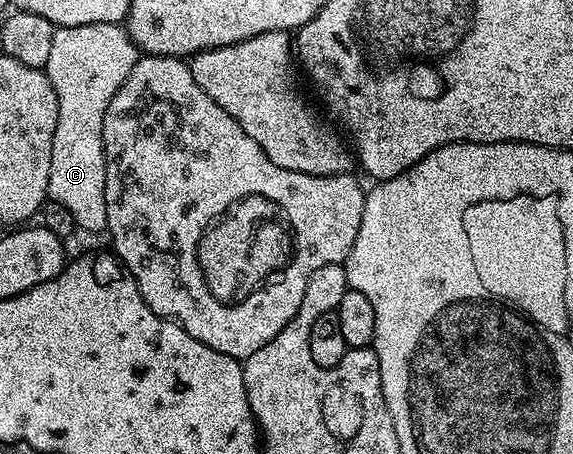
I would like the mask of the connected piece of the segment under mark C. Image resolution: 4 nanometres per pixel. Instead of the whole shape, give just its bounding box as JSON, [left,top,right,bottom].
[45,22,141,235]

